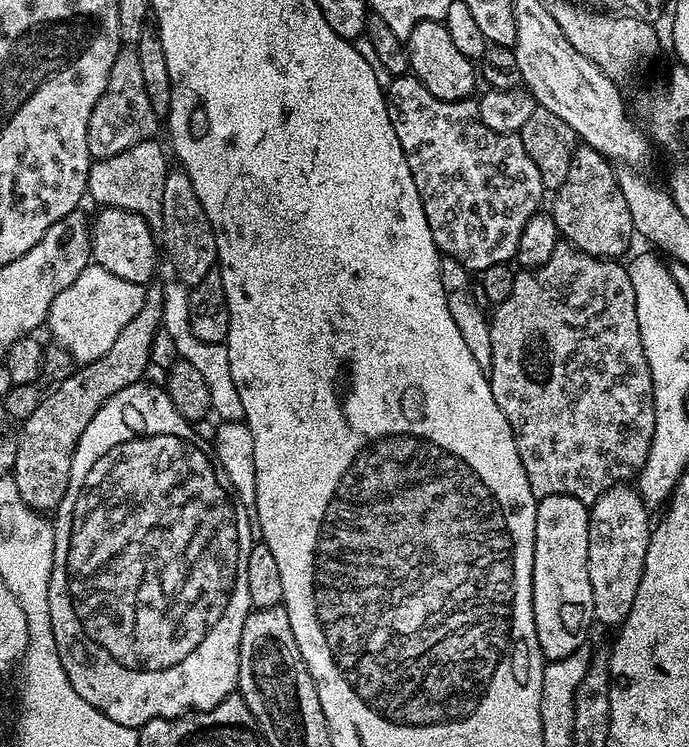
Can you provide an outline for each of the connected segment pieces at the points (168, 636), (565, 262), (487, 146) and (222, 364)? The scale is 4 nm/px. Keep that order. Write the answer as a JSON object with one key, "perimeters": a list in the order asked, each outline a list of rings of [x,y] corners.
{"perimeters":[[[[139,382],[118,390],[94,414],[78,438],[73,461],[70,462],[68,485],[54,511],[54,566],[48,587],[54,646],[58,646],[58,658],[62,662],[62,670],[66,670],[66,678],[70,678],[70,686],[78,690],[78,698],[86,698],[86,702],[102,710],[106,718],[137,730],[156,716],[175,718],[185,710],[213,708],[237,691],[242,626],[248,613],[253,611],[250,590],[246,587],[246,558],[250,558],[254,543],[253,521],[230,486],[226,470],[216,463],[213,445],[209,441],[207,444],[192,429],[195,427],[174,410],[174,402],[170,402],[159,383],[146,383]]],[[[557,246],[551,258],[540,268],[517,271],[510,298],[495,305],[491,313],[490,350],[494,358],[487,377],[492,383],[494,402],[498,402],[502,414],[506,414],[506,422],[510,422],[514,442],[518,446],[518,458],[522,458],[522,470],[526,470],[526,482],[530,482],[530,490],[537,498],[566,494],[591,506],[606,490],[635,481],[646,466],[650,442],[654,438],[654,386],[650,366],[646,362],[646,350],[642,350],[642,334],[638,334],[638,306],[634,302],[634,286],[630,286],[630,274],[623,263],[602,260],[571,246]]],[[[393,76],[386,89],[390,122],[394,122],[394,134],[402,142],[410,174],[414,174],[414,186],[422,198],[426,210],[426,222],[430,222],[436,247],[444,256],[453,256],[473,274],[485,272],[495,264],[507,264],[515,257],[522,232],[530,218],[541,211],[546,195],[542,174],[534,166],[534,158],[526,154],[519,135],[498,134],[486,126],[480,117],[480,106],[475,99],[443,100],[434,98],[426,86],[415,76]]],[[[170,280],[170,283],[165,283],[162,286],[163,290],[163,316],[162,326],[170,334],[174,344],[178,347],[178,352],[181,359],[190,362],[195,366],[197,371],[206,381],[206,386],[209,387],[212,412],[221,421],[241,421],[244,417],[242,410],[242,400],[238,395],[238,390],[235,389],[234,380],[230,373],[229,350],[225,343],[214,344],[204,343],[196,334],[191,331],[190,318],[188,316],[189,308],[189,287],[180,281]]]]}

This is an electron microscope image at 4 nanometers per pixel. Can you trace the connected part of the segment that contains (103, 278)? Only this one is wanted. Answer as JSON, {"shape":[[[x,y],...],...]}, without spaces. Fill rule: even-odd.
{"shape":[[[89,263],[62,294],[54,298],[46,319],[46,328],[52,331],[51,339],[62,345],[77,365],[94,362],[114,346],[114,338],[142,309],[145,289],[145,285],[126,282],[126,278],[118,278],[110,274],[110,270]]]}

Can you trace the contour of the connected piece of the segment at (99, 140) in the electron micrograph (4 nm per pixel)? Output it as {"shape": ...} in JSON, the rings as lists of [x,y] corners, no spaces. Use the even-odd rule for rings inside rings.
{"shape":[[[121,47],[118,58],[114,58],[106,90],[102,90],[102,98],[98,98],[86,130],[86,146],[93,161],[109,160],[114,158],[114,154],[122,154],[122,150],[130,150],[130,146],[138,146],[138,142],[153,139],[157,135],[156,123],[158,117],[154,106],[150,106],[150,97],[146,95],[142,65],[138,62],[136,49]]]}

